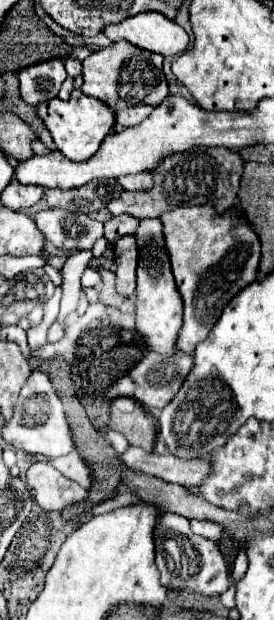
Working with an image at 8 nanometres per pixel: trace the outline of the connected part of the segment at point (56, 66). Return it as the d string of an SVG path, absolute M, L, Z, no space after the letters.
M62 59L44 61L40 65L32 65L18 73L20 79L20 95L22 99L36 107L44 101L50 101L58 95L60 85L66 79L66 69Z

